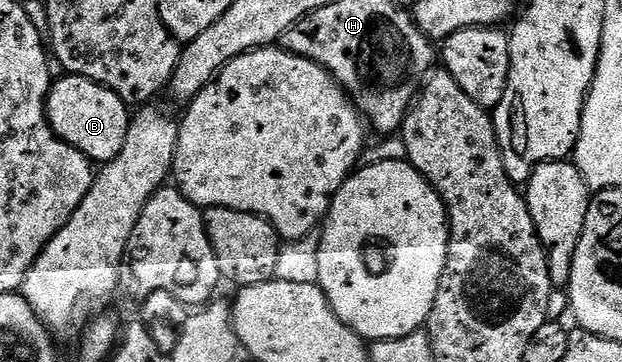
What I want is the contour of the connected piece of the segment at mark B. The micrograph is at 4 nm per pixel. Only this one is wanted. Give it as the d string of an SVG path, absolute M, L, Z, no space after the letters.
M63 74L51 85L51 92L47 95L47 120L51 129L58 134L69 146L81 150L96 165L102 166L117 158L121 154L121 146L125 146L125 138L129 134L132 113L129 106L113 90L109 90L103 84L93 82L89 78Z

